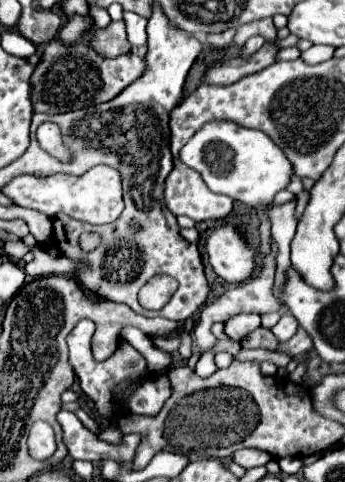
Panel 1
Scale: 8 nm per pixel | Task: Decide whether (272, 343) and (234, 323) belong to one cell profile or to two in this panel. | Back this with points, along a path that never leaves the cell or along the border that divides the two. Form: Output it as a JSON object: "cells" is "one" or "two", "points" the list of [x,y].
{"cells":"two","points":[[240,342],[244,336],[262,326]]}

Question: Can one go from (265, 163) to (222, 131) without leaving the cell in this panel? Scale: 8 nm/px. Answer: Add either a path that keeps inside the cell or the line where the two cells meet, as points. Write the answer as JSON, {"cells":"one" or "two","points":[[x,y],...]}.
{"cells":"one","points":[[244,150]]}

